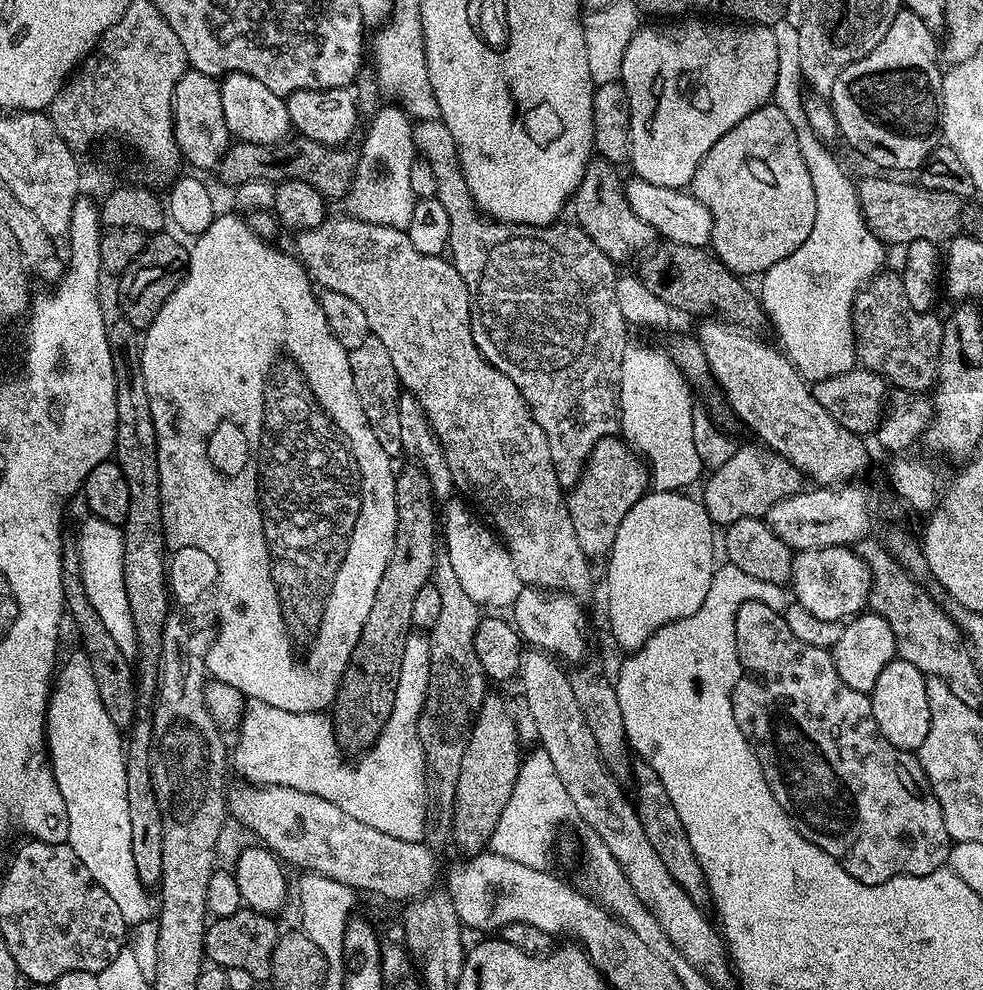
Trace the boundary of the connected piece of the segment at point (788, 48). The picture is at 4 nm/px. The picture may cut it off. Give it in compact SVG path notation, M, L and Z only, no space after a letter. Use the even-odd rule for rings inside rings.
M785 18L771 25L774 43L778 46L778 78L772 91L772 100L776 108L782 110L782 114L786 114L786 118L790 118L790 122L796 128L798 150L802 150L806 170L810 170L810 182L814 182L816 213L814 230L810 230L810 238L806 238L806 242L802 242L802 246L798 246L794 254L782 258L782 262L774 262L774 266L767 268L759 277L758 295L771 327L776 327L776 332L780 335L778 344L784 355L791 360L792 365L797 368L805 381L815 382L834 378L838 374L846 374L850 369L857 367L856 339L852 329L852 304L861 288L885 267L886 248L866 226L864 215L860 212L854 180L844 173L835 156L828 150L829 145L819 140L814 130L810 130L804 113L806 96L805 93L800 93L806 88L802 70L802 50L798 46L800 29L795 23L791 24L790 20Z

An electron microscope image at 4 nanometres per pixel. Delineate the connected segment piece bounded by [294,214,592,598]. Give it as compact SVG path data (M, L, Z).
M347 214L324 219L320 225L314 226L313 229L297 231L294 238L296 238L295 255L300 263L308 269L313 281L320 288L338 290L338 294L346 294L346 298L350 298L353 302L358 302L358 306L362 306L362 310L366 314L368 331L371 335L376 336L390 352L390 359L394 362L397 378L400 380L403 391L410 394L422 406L422 410L446 454L446 462L450 466L453 485L459 491L461 488L465 492L465 494L463 493L465 497L472 496L471 503L473 505L481 504L484 507L485 513L483 512L483 515L487 517L491 527L503 540L504 548L510 554L510 562L514 562L514 570L518 570L521 585L547 590L549 593L564 592L576 598L582 597L583 592L592 584L592 572L588 569L590 557L582 550L582 546L578 546L578 534L574 534L574 522L570 522L566 492L560 487L554 470L554 462L550 462L548 439L542 426L538 426L538 422L534 422L532 411L529 410L528 404L522 398L516 383L510 378L506 378L506 374L502 374L502 370L490 366L484 355L478 350L472 337L472 302L468 298L466 282L462 282L462 274L458 274L451 259L444 257L443 260L439 254L418 254L418 250L414 250L407 231L403 228L391 228L381 224L362 222Z

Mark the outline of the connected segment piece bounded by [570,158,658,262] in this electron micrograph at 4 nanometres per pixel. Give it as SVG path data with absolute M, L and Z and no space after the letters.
M599 158L589 160L586 170L582 174L582 182L578 182L578 190L571 198L570 212L572 208L573 214L576 215L575 223L592 239L594 246L598 246L598 250L602 250L602 254L606 254L606 258L610 258L613 262L621 262L620 260L628 260L631 256L638 255L643 248L651 249L658 233L655 228L642 222L642 218L638 218L638 214L634 214L634 210L630 210L630 202L624 193L624 184L616 172L619 172L617 165L609 164L607 160Z

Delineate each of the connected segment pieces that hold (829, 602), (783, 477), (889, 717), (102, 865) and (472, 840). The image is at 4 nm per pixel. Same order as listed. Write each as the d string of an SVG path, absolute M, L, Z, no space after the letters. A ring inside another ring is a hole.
M851 547L819 548L793 555L791 595L795 603L804 606L816 619L844 622L861 615L868 608L871 589L872 575Z
M759 447L756 448L749 452L737 450L730 462L715 468L709 475L712 477L703 481L702 503L710 514L713 525L727 526L738 522L738 518L767 517L774 502L781 498L790 498L795 492L801 491L802 474L789 462L787 456L768 454L768 457L764 457L765 453Z
M899 658L892 660L886 666L886 670L882 670L878 682L874 682L874 690L870 693L870 699L880 733L895 748L919 750L922 742L926 742L926 730L930 730L930 702L926 702L926 677L918 670L918 666L910 666L910 662Z
M86 662L80 664L64 664L61 663L58 668L58 675L54 680L54 687L51 689L48 698L48 714L46 717L46 752L50 757L52 765L52 773L56 775L58 782L58 790L62 790L62 799L66 802L65 820L68 821L68 835L66 842L74 850L74 854L78 854L78 858L82 858L82 866L86 866L86 870L90 870L90 878L94 878L94 882L98 882L98 886L102 886L102 890L106 890L106 894L110 894L110 898L114 898L114 902L118 905L118 910L122 913L122 918L130 926L142 923L143 920L149 919L154 912L154 904L148 901L149 889L138 878L138 866L134 866L134 850L130 848L130 810L126 806L126 766L124 765L124 740L122 739L121 729L114 726L114 722L110 722L110 714L106 714L106 710L102 706L102 698L98 698L98 686L94 686L94 678L90 666Z
M489 694L484 697L480 713L476 715L476 721L470 734L470 742L466 742L466 754L462 754L462 767L458 770L458 786L452 803L452 835L450 837L453 845L461 848L461 853L475 854L483 852L491 845L494 826L502 818L502 810L512 797L512 791L518 778L518 770L522 763L522 752L520 733L516 731L517 717L512 716L508 704L500 696Z

